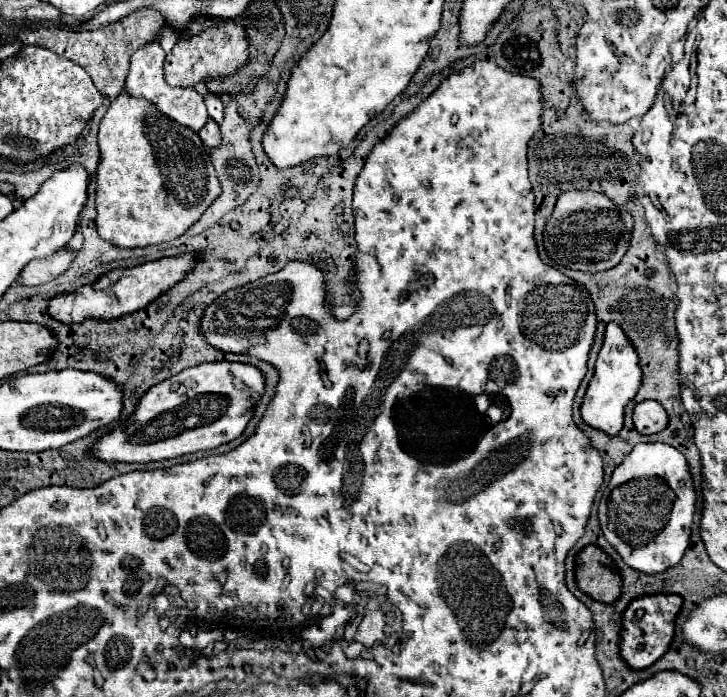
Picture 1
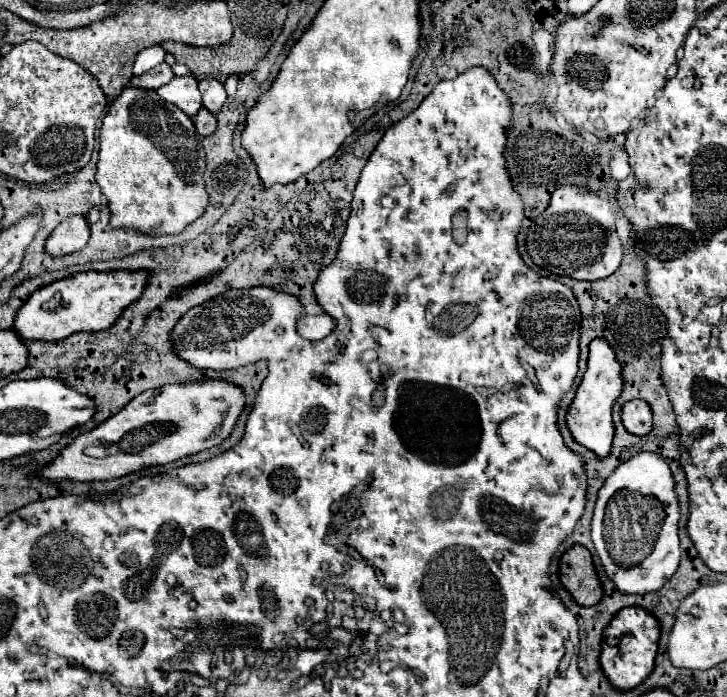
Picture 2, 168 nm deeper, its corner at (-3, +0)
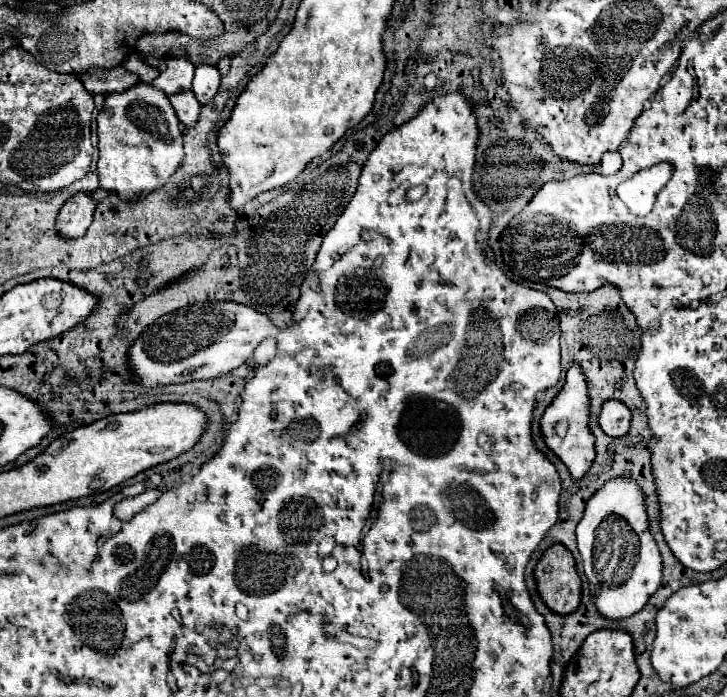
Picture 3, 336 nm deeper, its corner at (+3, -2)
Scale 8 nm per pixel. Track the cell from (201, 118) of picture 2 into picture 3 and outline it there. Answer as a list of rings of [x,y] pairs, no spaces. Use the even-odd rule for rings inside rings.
[[[186,90],[186,94],[180,94],[178,98],[170,98],[176,116],[184,126],[194,126],[200,118],[200,102],[194,98],[192,90]]]

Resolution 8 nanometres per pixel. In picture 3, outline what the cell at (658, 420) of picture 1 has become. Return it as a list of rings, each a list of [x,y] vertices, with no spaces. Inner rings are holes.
[[[618,400],[604,402],[602,414],[600,414],[600,426],[606,434],[626,436],[630,430],[630,422],[632,422],[632,414],[626,408],[626,404],[622,404]]]

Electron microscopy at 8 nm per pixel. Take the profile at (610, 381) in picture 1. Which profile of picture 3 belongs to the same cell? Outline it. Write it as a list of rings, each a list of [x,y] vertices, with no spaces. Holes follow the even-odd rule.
[[[572,364],[570,370],[566,372],[566,384],[562,386],[562,390],[558,392],[558,396],[552,400],[552,404],[546,408],[544,416],[542,416],[542,434],[544,440],[548,444],[548,448],[552,448],[562,462],[568,466],[572,478],[582,478],[594,458],[596,458],[596,448],[594,448],[594,434],[590,432],[590,394],[588,394],[588,382],[584,376],[584,370],[578,364]]]

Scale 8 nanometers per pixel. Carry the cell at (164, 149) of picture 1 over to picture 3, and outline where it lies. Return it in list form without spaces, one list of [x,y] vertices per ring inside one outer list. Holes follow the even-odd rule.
[[[136,84],[120,94],[108,94],[104,108],[100,110],[98,118],[98,150],[100,150],[100,158],[98,158],[98,178],[100,178],[100,188],[114,192],[116,196],[120,196],[126,202],[134,202],[138,198],[148,196],[150,192],[158,190],[160,186],[164,186],[172,174],[182,166],[184,160],[184,134],[182,134],[182,126],[180,120],[174,112],[174,108],[170,106],[170,100],[164,94],[158,94],[158,90],[154,90],[150,84]]]

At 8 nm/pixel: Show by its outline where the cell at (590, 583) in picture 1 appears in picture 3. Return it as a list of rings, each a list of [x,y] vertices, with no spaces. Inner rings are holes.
[[[550,546],[534,568],[538,592],[546,606],[558,614],[570,614],[580,606],[582,580],[572,552],[562,546]]]

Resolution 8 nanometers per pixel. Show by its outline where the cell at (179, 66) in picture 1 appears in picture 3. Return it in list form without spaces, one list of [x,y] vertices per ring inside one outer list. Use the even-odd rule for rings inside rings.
[[[118,66],[118,70],[92,70],[86,74],[86,78],[82,78],[82,74],[78,78],[94,94],[124,92],[126,88],[132,88],[140,82],[140,78],[134,72],[128,72],[124,66]]]

